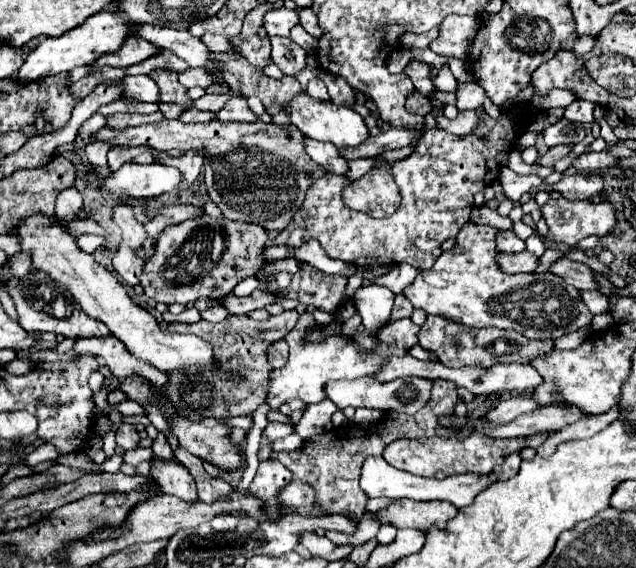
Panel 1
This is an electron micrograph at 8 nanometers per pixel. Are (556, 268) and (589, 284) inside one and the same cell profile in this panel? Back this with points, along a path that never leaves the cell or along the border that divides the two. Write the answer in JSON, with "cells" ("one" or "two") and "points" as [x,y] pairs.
{"cells":"one","points":[[573,275]]}

